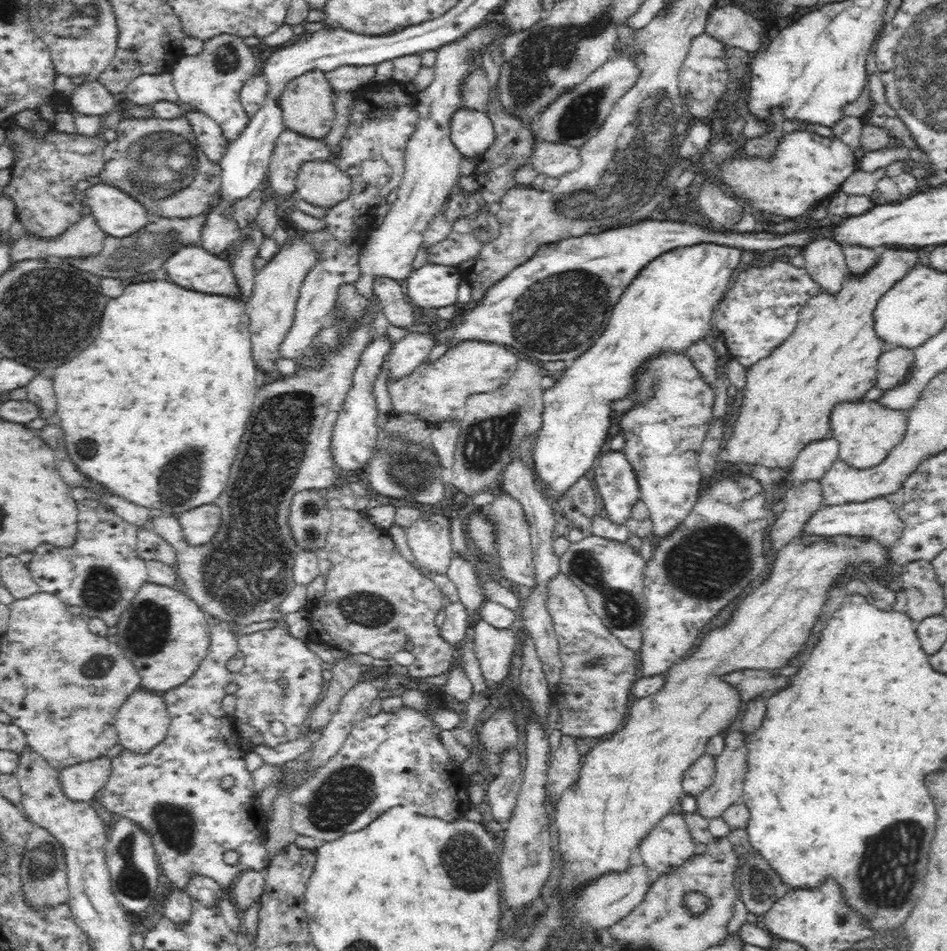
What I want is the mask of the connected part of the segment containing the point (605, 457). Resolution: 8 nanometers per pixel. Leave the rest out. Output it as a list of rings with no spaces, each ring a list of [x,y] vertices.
[[[606,448],[595,460],[591,477],[596,485],[596,490],[600,494],[601,510],[607,514],[610,521],[622,526],[622,524],[631,518],[631,508],[639,500],[640,496],[638,479],[636,478],[636,473],[634,473],[634,467],[628,463],[624,451],[612,451]]]

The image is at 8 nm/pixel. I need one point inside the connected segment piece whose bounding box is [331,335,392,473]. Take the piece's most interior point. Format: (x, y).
(353, 439)

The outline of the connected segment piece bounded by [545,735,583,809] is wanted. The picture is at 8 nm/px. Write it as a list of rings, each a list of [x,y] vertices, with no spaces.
[[[564,735],[562,744],[557,752],[554,752],[554,760],[548,769],[548,782],[545,789],[550,809],[560,800],[565,790],[578,783],[583,756],[582,752],[578,752],[575,741],[574,737]]]

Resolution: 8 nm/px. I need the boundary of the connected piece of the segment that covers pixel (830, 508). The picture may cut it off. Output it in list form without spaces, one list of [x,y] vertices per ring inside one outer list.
[[[878,496],[871,500],[862,502],[850,502],[848,504],[824,505],[810,516],[810,520],[801,530],[801,536],[838,536],[848,535],[852,537],[872,537],[874,541],[878,541],[880,545],[890,548],[900,538],[905,524],[902,521],[902,509],[900,506],[884,496]]]

